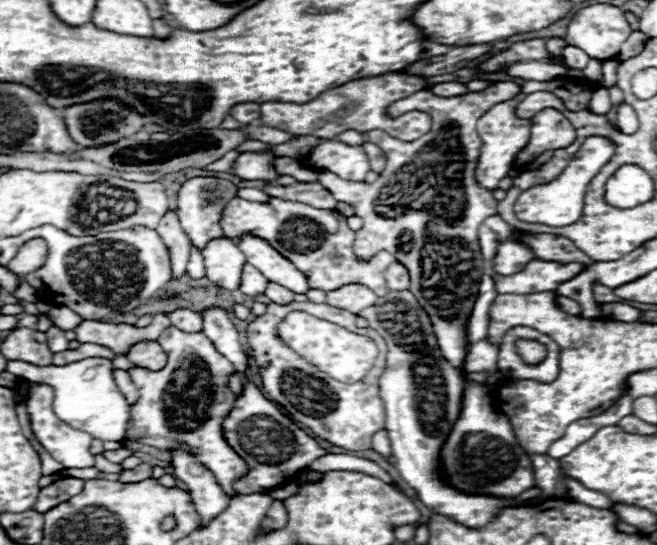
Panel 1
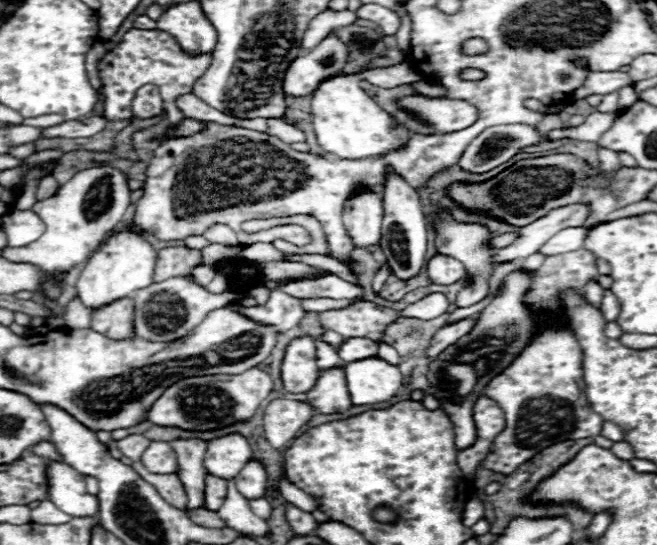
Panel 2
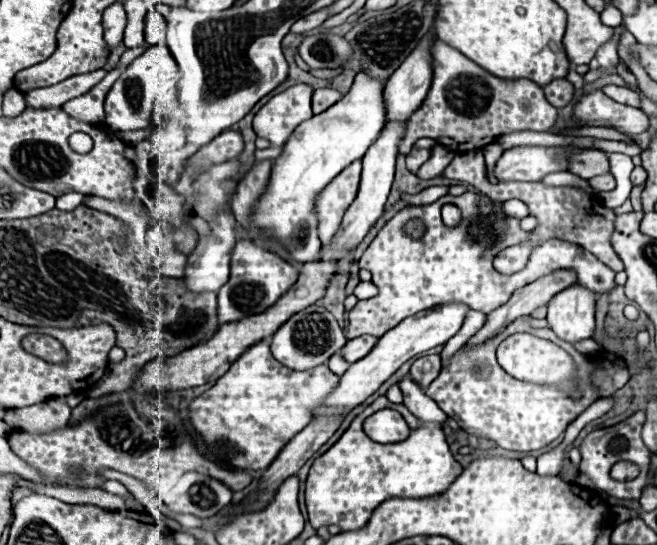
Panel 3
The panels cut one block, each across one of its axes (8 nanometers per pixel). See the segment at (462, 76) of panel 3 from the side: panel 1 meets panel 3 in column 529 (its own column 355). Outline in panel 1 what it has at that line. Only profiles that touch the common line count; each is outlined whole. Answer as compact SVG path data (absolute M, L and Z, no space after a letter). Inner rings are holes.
M388 72L380 76L370 76L368 80L352 80L352 84L344 84L340 88L322 92L316 100L308 104L264 102L260 106L260 122L268 128L278 128L292 134L308 134L322 140L332 140L344 130L358 130L358 132L384 130L394 138L410 142L424 136L430 130L430 116L418 116L418 112L410 112L398 118L388 118L386 106L398 98L410 96L424 88L428 88L424 76L412 76L406 72L394 72L394 74Z

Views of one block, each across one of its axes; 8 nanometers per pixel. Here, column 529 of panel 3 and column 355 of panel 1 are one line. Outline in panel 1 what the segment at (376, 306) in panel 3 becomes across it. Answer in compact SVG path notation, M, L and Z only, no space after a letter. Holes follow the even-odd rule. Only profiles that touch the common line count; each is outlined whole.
M234 198L222 210L220 226L224 228L224 236L230 240L240 242L240 236L248 232L272 244L272 248L276 248L284 258L292 260L292 264L308 276L310 288L332 292L344 284L364 284L372 288L376 296L384 296L388 292L384 272L394 262L394 256L390 252L378 252L374 260L366 264L356 262L352 254L354 230L348 228L346 216L338 210L312 208L308 204L288 202L280 198L270 198L268 202L248 202Z

